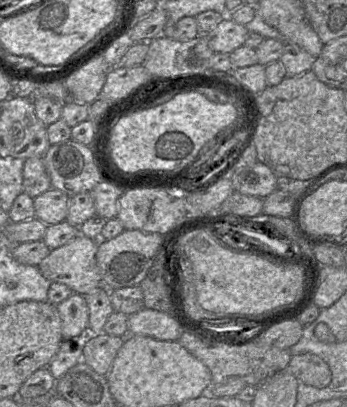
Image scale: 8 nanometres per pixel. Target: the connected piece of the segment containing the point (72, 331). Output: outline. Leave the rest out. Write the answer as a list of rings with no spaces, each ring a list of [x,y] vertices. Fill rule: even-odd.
[[[72,292],[56,305],[63,339],[82,339],[88,334],[89,309],[85,296]]]

